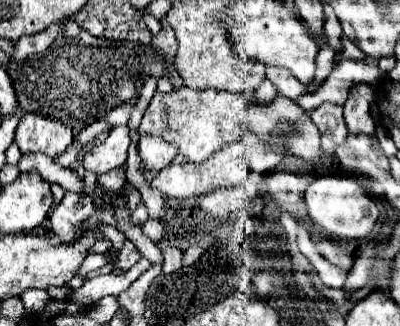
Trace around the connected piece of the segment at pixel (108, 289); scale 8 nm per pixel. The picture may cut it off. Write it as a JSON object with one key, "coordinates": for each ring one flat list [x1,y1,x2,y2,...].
{"coordinates":[[140,259,130,271,122,273,122,275,114,275,114,273,108,273,108,275,98,275,94,279,88,279,84,281,84,285,80,289,76,289,72,293,72,301,78,301,82,305,90,305,90,303,96,303,98,299,106,297,106,295,120,295,134,279,138,279,146,269,150,267,150,263,146,259]]}

